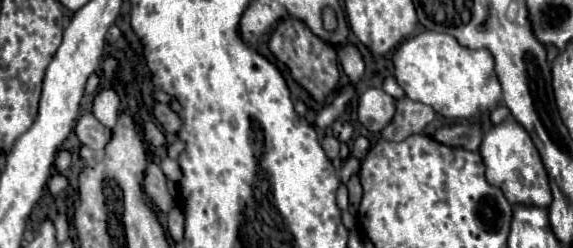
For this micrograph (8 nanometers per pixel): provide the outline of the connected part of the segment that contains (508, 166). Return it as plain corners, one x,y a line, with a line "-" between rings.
501,122
501,124
493,126
483,136
479,152
487,166
485,174
487,174
489,184
497,184
511,204
537,204
541,208
547,208
551,204
553,198
551,198
545,166
539,158
539,152
535,148
531,136
525,132
525,128
521,124

